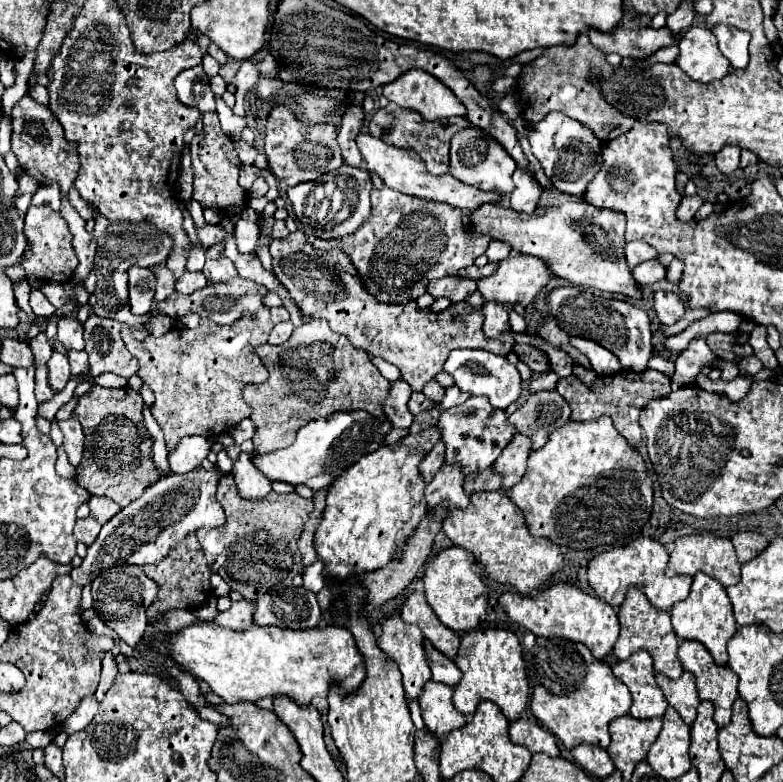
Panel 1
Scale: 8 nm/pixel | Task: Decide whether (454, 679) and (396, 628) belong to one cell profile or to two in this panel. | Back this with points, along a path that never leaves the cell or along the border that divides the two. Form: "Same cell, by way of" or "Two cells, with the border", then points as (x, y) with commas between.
Two cells, with the border (426, 641), (424, 643), (424, 649), (426, 655), (428, 656), (428, 663), (430, 666), (430, 671), (432, 672), (432, 680)

